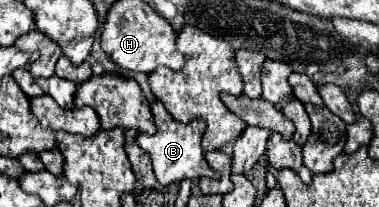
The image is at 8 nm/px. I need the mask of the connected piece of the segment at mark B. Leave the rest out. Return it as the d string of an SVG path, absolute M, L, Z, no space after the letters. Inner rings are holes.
M153 103L151 105L153 117L155 117L155 127L157 133L155 135L147 135L147 133L139 133L137 135L137 145L151 157L153 163L153 173L157 177L157 181L167 187L169 183L179 183L183 179L199 179L199 177L215 177L213 169L209 167L207 171L207 161L205 161L205 153L201 149L201 139L205 133L205 123L201 121L191 121L191 123L177 123L173 121L173 117L169 117L169 113L165 111L163 103Z

